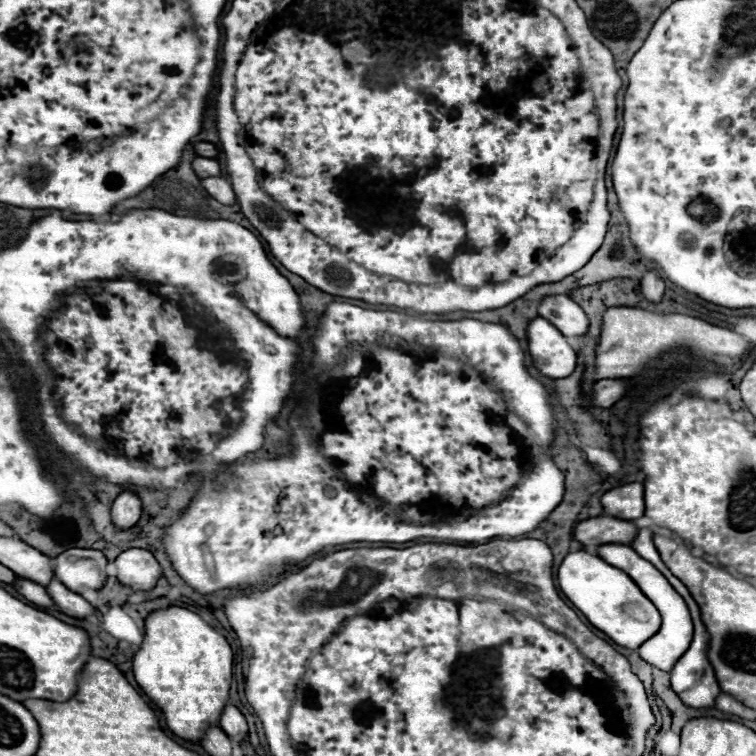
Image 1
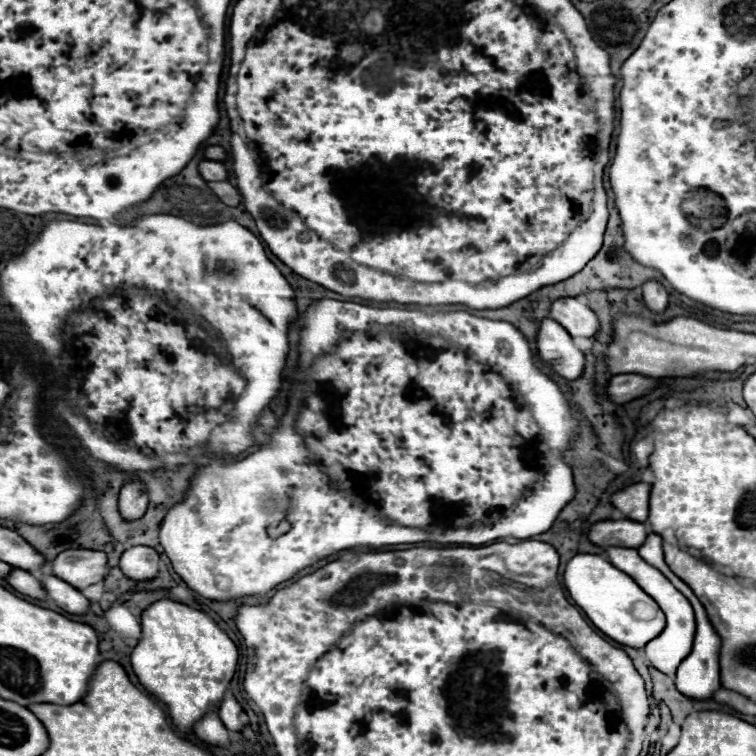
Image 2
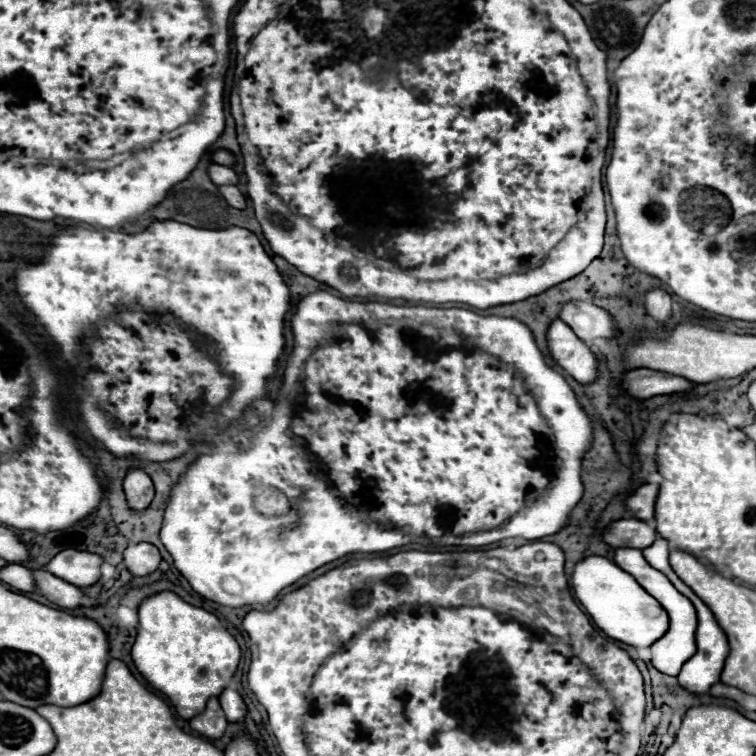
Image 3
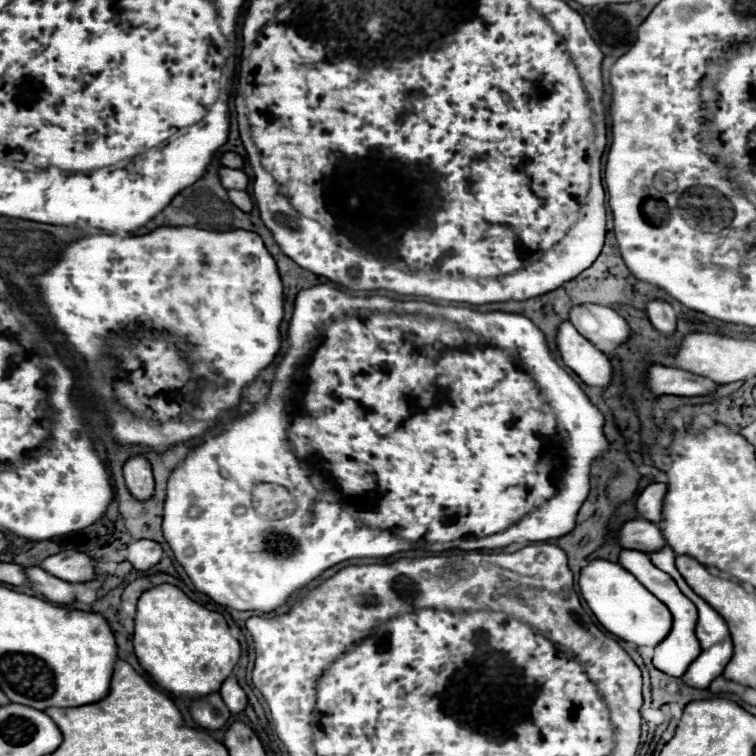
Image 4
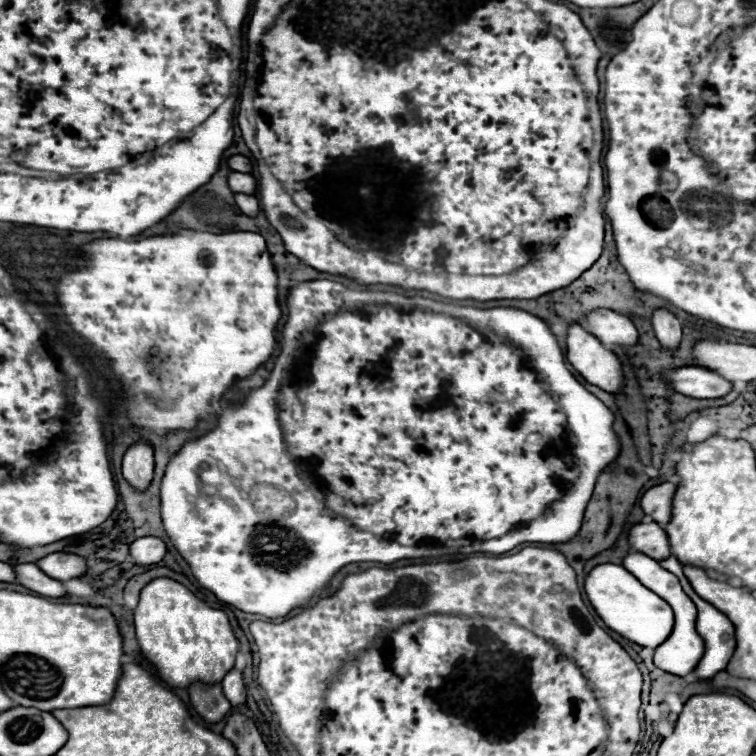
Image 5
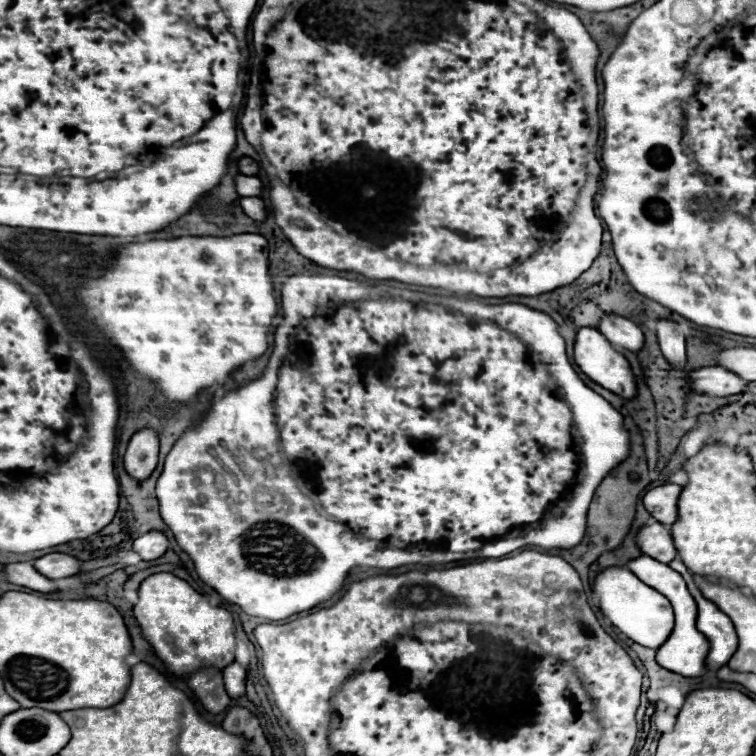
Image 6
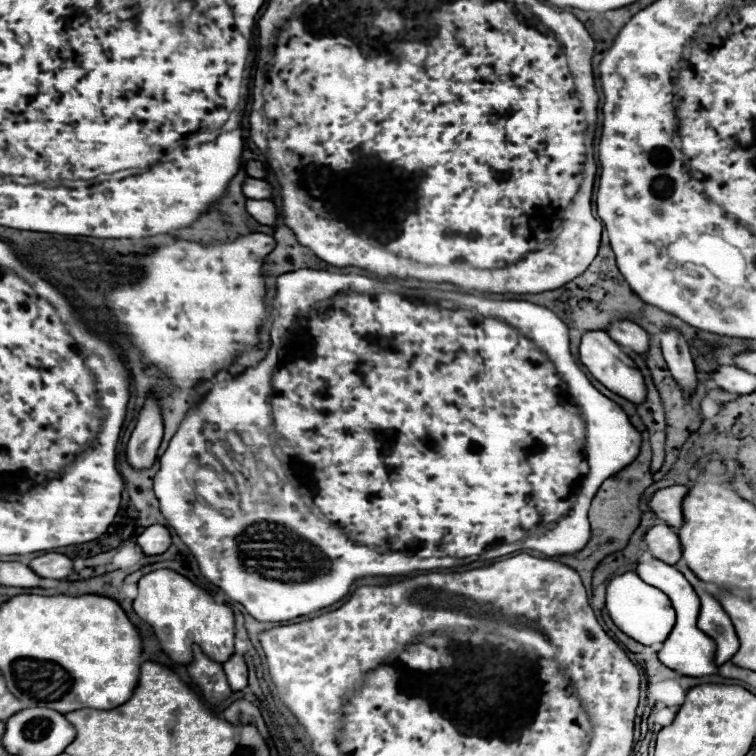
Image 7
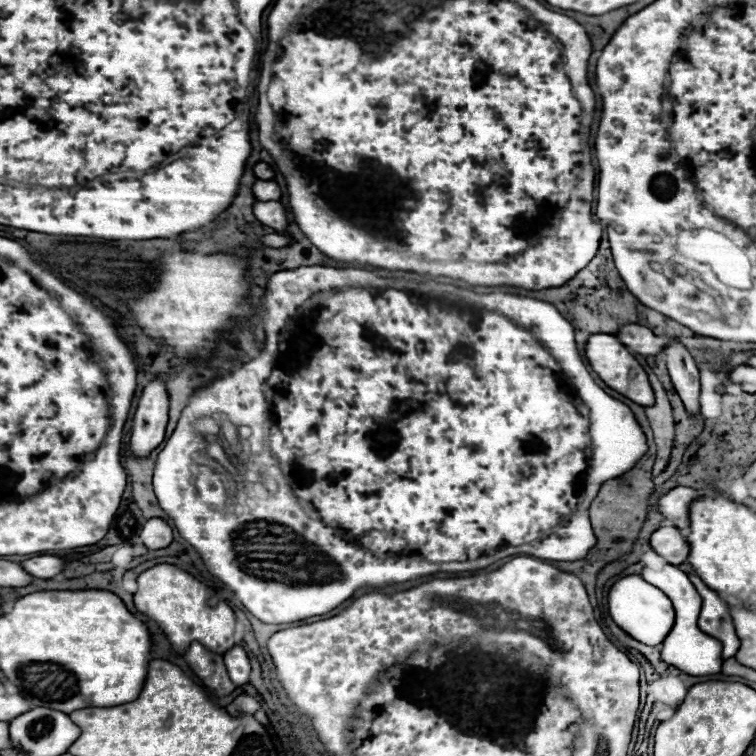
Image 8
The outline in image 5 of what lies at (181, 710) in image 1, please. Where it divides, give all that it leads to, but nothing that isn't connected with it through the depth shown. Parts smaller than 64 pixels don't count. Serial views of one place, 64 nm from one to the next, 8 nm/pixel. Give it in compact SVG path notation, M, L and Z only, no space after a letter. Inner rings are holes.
M154 578L142 588L134 624L144 658L170 688L188 688L198 680L206 684L220 682L234 666L238 640L226 612L210 608L172 578Z

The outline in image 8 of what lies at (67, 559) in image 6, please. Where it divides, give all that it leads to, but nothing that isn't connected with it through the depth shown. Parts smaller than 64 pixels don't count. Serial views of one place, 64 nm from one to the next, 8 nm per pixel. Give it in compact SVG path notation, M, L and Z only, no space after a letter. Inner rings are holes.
M36 556L22 562L22 568L34 578L54 578L64 570L64 560L58 556Z

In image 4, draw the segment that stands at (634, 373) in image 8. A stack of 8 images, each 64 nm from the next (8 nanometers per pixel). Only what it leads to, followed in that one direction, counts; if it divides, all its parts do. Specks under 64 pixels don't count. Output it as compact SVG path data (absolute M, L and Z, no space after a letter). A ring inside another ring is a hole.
M570 322L560 326L556 346L564 364L572 368L584 384L600 388L610 386L612 382L610 358L604 352L600 352L590 340L586 340Z

